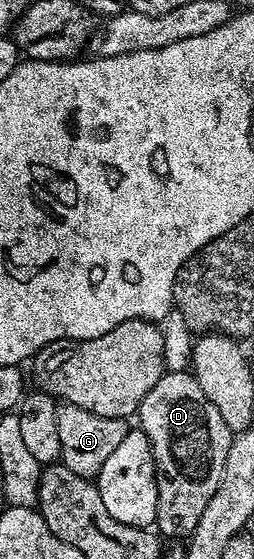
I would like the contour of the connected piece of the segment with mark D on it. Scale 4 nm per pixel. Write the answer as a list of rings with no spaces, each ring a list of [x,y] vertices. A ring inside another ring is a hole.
[[[167,371],[165,376],[148,390],[144,402],[136,413],[140,430],[154,446],[154,465],[158,471],[158,501],[156,502],[156,528],[163,537],[188,538],[204,514],[204,506],[220,478],[224,478],[224,462],[228,462],[228,450],[232,433],[228,422],[208,402],[200,382],[189,371]]]

